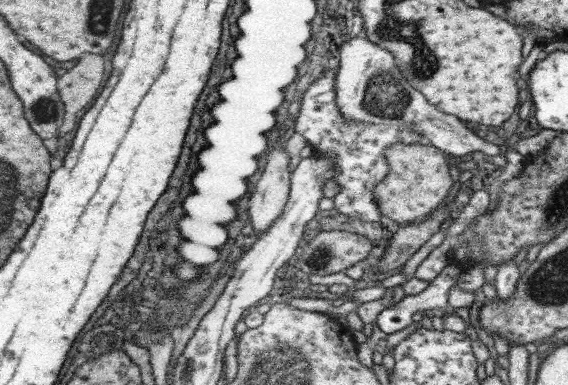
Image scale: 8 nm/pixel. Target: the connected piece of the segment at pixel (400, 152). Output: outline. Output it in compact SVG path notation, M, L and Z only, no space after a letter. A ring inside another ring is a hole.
M399 142L385 148L384 156L388 163L386 176L372 187L381 216L401 225L413 224L423 220L445 200L452 186L452 177L445 162L449 157L440 149L430 144L405 145Z

